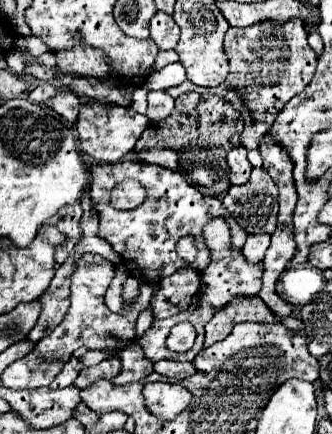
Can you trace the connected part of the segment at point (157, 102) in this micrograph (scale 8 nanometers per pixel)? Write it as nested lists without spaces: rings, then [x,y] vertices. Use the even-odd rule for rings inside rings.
[[[151,91],[149,93],[149,107],[147,107],[147,117],[149,121],[161,121],[163,117],[171,115],[173,111],[173,99],[165,91]]]

